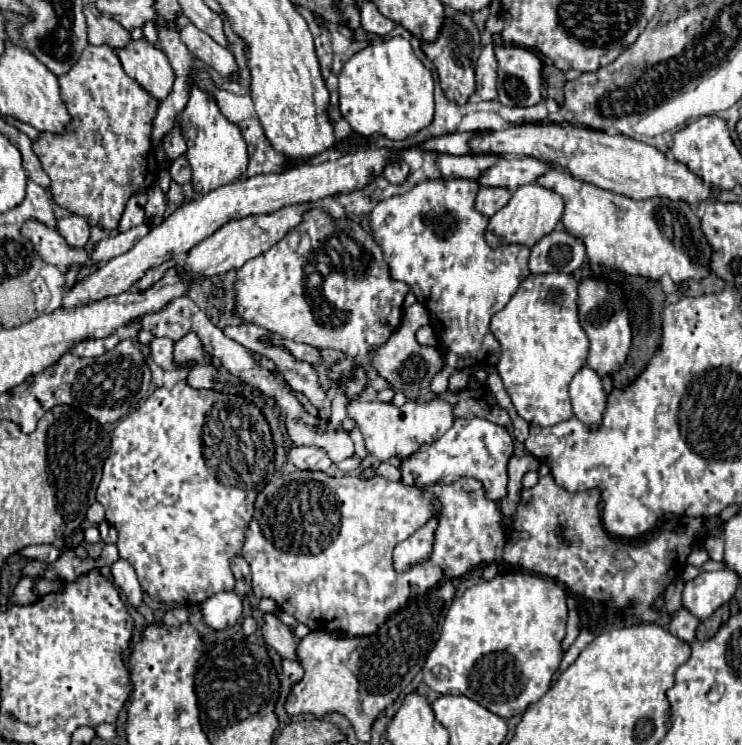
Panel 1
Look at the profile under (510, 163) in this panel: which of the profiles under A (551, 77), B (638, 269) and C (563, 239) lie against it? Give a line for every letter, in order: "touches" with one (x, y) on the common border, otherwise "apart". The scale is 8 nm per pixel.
A: apart
B: touches (544, 174)
C: apart

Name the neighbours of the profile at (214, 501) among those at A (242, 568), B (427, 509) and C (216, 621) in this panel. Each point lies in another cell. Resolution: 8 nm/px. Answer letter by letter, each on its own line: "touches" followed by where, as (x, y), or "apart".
A: touches (231, 568)
B: touches (253, 511)
C: touches (214, 593)

